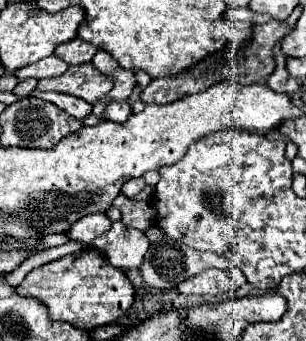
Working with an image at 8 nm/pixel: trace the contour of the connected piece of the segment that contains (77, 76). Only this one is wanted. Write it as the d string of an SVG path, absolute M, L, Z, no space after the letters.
M91 63L71 65L71 71L63 73L61 77L39 79L37 83L37 91L67 93L67 95L85 99L87 103L99 101L111 87L113 87L113 81L101 75Z

